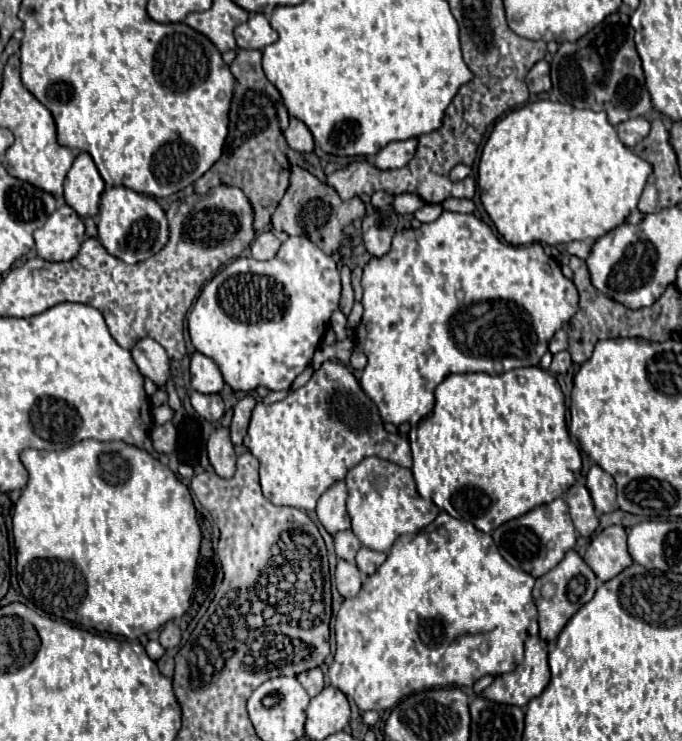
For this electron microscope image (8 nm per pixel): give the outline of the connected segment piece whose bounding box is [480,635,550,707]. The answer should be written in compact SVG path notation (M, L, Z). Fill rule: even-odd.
M540 635L528 637L524 649L524 661L514 671L498 675L494 683L480 693L480 697L504 705L524 707L530 699L538 697L544 691L550 681L548 643L542 641Z

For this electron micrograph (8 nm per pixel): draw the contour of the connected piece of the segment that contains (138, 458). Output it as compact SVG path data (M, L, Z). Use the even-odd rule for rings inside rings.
M86 439L72 447L66 447L62 451L38 451L38 449L24 449L20 453L20 461L28 471L28 483L22 489L20 499L14 503L14 517L12 517L12 535L14 535L14 547L16 547L16 575L22 595L34 603L44 613L66 619L68 623L74 623L76 627L94 629L100 633L110 635L122 635L128 639L136 639L142 633L150 633L160 629L172 619L178 619L186 613L190 607L190 597L194 589L194 573L198 565L198 551L200 551L200 525L196 517L196 509L192 503L192 495L188 487L156 457L152 457L148 451L128 445L124 441L94 441Z

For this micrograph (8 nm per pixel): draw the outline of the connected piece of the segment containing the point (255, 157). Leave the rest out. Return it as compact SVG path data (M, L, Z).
M238 49L236 59L230 63L230 71L236 77L236 91L230 109L230 129L224 153L212 165L212 169L194 183L194 187L200 195L208 193L220 183L240 187L254 207L254 229L260 231L270 223L270 215L284 197L290 179L290 163L278 149L280 123L276 113L276 101L280 101L280 93L262 71L262 51Z

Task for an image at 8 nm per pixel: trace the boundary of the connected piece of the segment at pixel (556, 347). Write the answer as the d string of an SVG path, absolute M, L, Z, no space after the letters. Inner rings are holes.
M560 329L560 331L552 337L552 341L550 341L550 345L548 345L548 351L554 355L554 353L564 351L564 349L568 349L568 335L566 335L564 329Z

